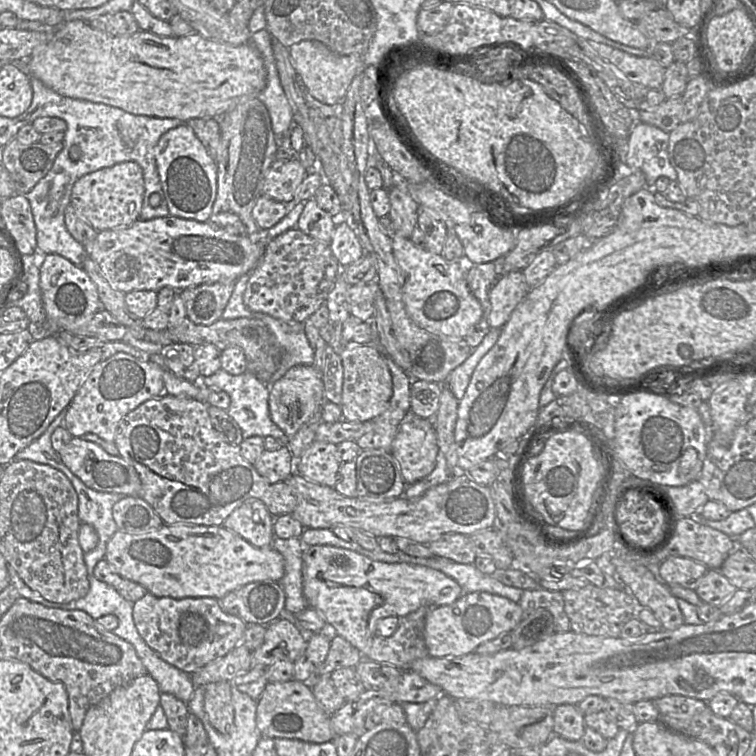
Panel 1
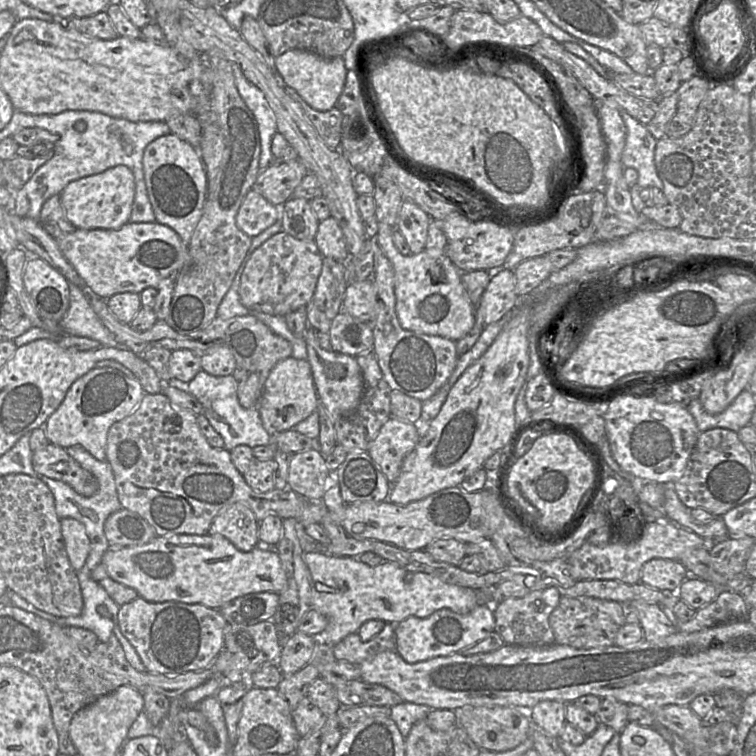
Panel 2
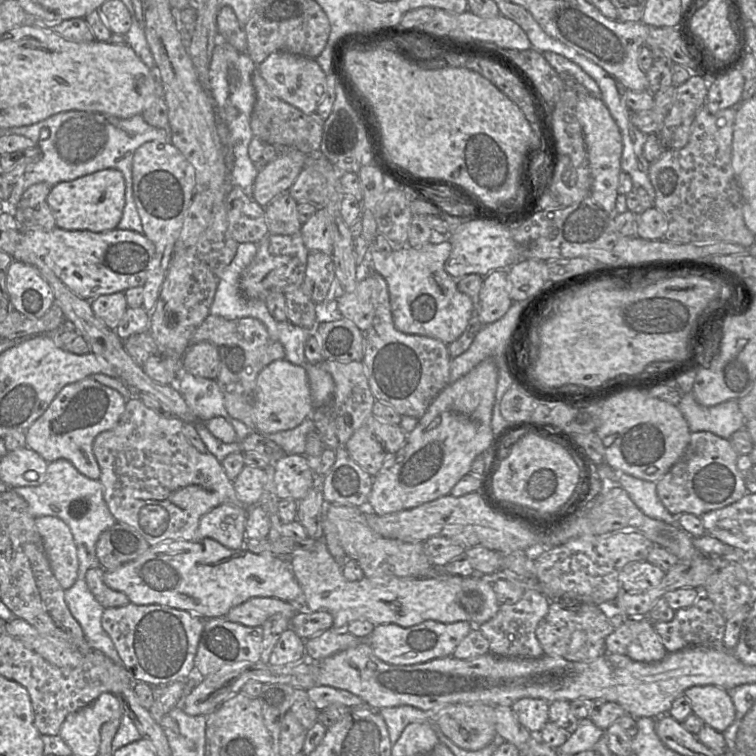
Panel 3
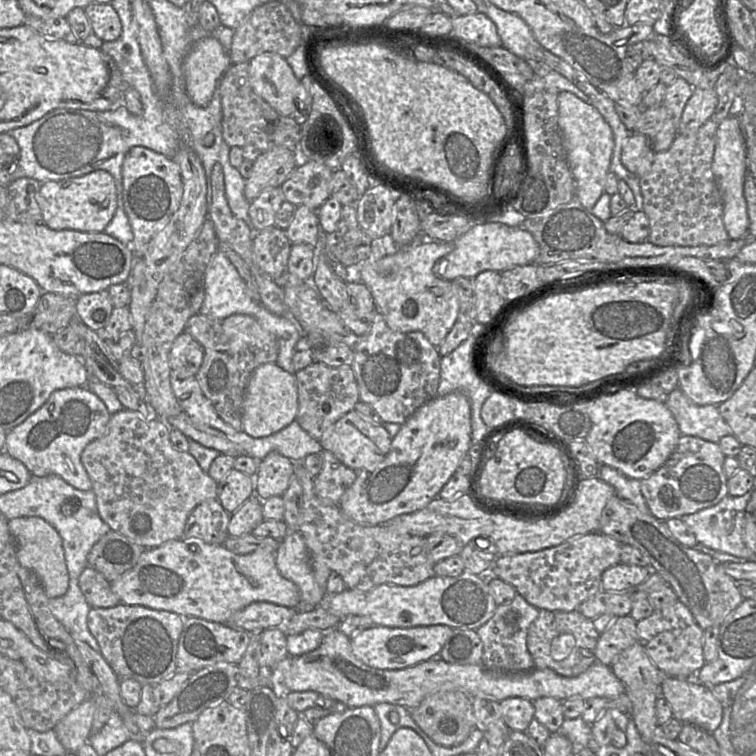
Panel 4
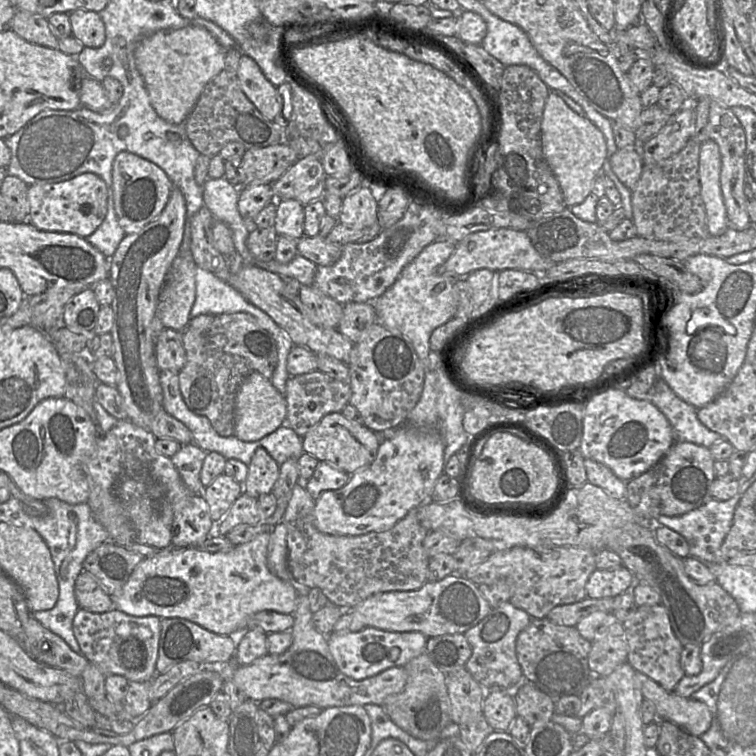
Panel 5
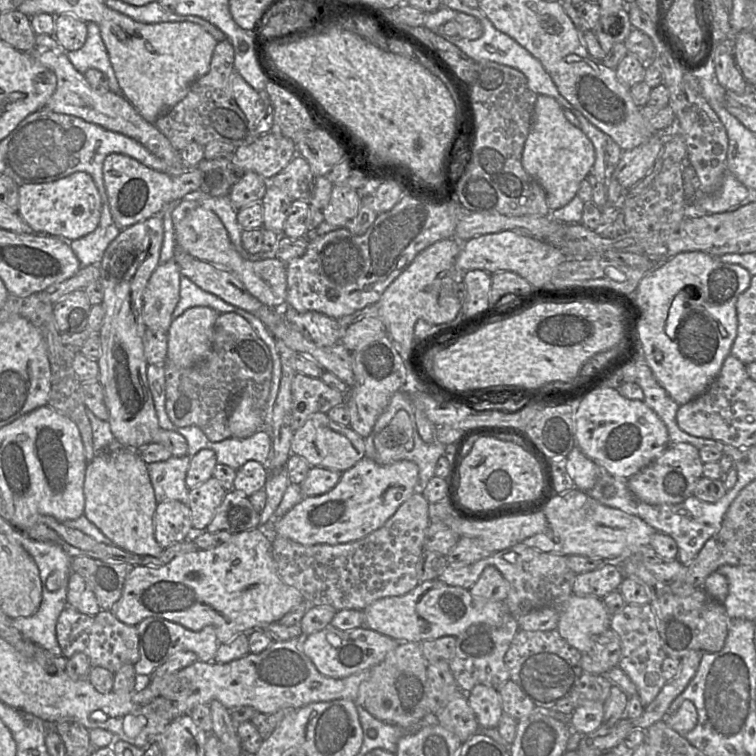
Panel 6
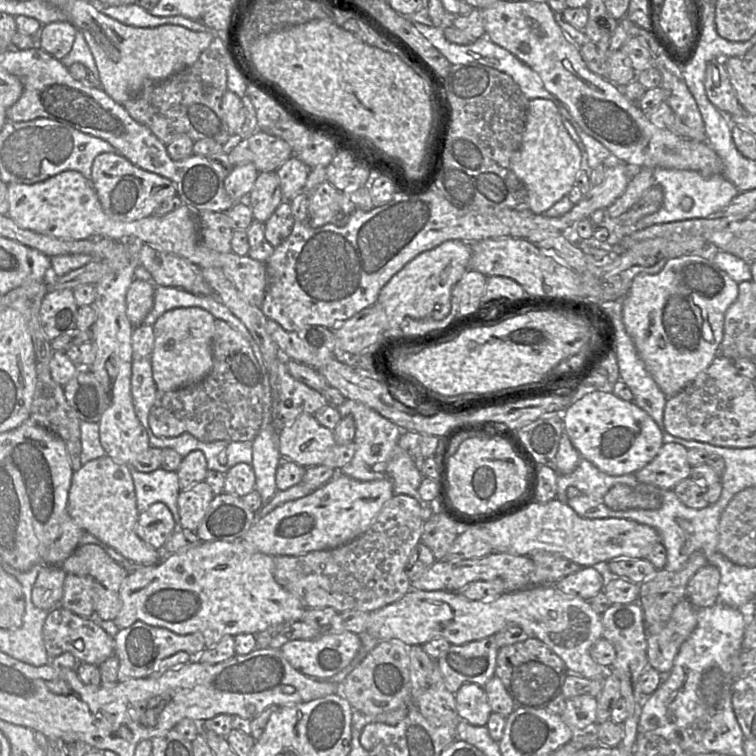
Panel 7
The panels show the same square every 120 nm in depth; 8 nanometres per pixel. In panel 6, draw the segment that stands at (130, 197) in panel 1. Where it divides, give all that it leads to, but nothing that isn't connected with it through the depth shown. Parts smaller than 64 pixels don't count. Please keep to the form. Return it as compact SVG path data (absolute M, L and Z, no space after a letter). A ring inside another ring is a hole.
M75 172L54 182L19 186L18 214L35 233L72 242L93 232L101 219L102 200L92 177Z

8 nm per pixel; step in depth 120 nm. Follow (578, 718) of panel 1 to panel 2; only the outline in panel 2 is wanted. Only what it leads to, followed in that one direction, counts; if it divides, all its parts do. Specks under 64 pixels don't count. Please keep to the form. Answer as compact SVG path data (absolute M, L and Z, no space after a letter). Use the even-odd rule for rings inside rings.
M546 700L530 708L532 722L552 737L558 737L566 722L566 702Z

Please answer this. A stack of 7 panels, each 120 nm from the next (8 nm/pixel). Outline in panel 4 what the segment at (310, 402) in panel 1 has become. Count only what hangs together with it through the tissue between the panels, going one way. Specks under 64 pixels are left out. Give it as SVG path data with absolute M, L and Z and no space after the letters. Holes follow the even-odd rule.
M276 363L259 366L251 374L243 397L242 429L253 438L267 437L279 432L296 419L298 411L298 390L295 375L286 372Z

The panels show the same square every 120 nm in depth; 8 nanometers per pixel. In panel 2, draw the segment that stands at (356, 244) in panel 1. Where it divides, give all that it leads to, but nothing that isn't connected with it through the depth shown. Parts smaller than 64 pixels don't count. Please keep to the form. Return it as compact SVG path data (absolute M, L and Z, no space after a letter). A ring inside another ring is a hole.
M329 217L319 223L314 242L324 258L345 262L348 260L344 235L334 218Z

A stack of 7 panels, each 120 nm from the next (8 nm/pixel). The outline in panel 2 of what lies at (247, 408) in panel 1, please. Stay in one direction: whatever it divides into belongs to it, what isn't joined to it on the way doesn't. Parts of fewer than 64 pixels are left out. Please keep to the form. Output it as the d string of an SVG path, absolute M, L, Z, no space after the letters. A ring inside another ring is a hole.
M200 371L185 387L201 403L201 414L206 416L211 426L223 438L225 450L231 452L240 445L255 448L270 444L272 435L263 427L258 408L255 406L245 409L240 405L237 382L232 375L219 377Z

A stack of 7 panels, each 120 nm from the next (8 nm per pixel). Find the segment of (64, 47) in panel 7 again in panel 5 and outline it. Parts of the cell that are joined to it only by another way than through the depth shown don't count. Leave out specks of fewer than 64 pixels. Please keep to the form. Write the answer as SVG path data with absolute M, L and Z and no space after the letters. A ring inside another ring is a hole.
M78 9L69 14L72 37L79 40L84 47L101 47L106 39L105 25L94 11Z

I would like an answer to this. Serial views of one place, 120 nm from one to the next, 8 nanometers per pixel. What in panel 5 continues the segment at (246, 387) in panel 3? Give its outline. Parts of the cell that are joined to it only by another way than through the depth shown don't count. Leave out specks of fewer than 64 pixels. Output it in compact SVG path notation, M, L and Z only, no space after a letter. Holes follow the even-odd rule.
M247 313L215 316L206 334L183 330L186 362L179 371L179 387L187 407L209 419L222 437L234 434L234 411L237 392L244 380L258 372L271 379L277 365L277 345L272 335Z

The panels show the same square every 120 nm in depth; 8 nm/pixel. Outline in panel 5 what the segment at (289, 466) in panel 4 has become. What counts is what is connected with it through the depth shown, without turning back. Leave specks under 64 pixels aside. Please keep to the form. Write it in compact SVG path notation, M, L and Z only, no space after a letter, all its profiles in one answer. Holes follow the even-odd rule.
M258 448L248 464L248 475L243 483L244 494L257 499L271 493L279 470L280 464L264 448Z

